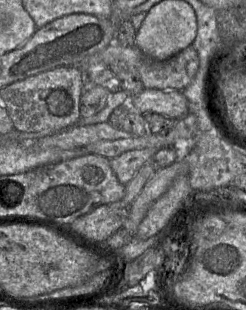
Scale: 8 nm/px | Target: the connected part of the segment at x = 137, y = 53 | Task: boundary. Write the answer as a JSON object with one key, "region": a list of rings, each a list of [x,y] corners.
{"region":[[[113,42],[105,49],[86,58],[80,68],[87,76],[93,73],[93,71],[101,71],[105,68],[109,68],[112,63],[117,61],[123,61],[134,66],[140,74],[140,78],[145,89],[160,90],[183,91],[194,79],[200,65],[198,52],[192,44],[167,60],[157,61],[147,57],[135,45],[122,46],[119,43]]]}

